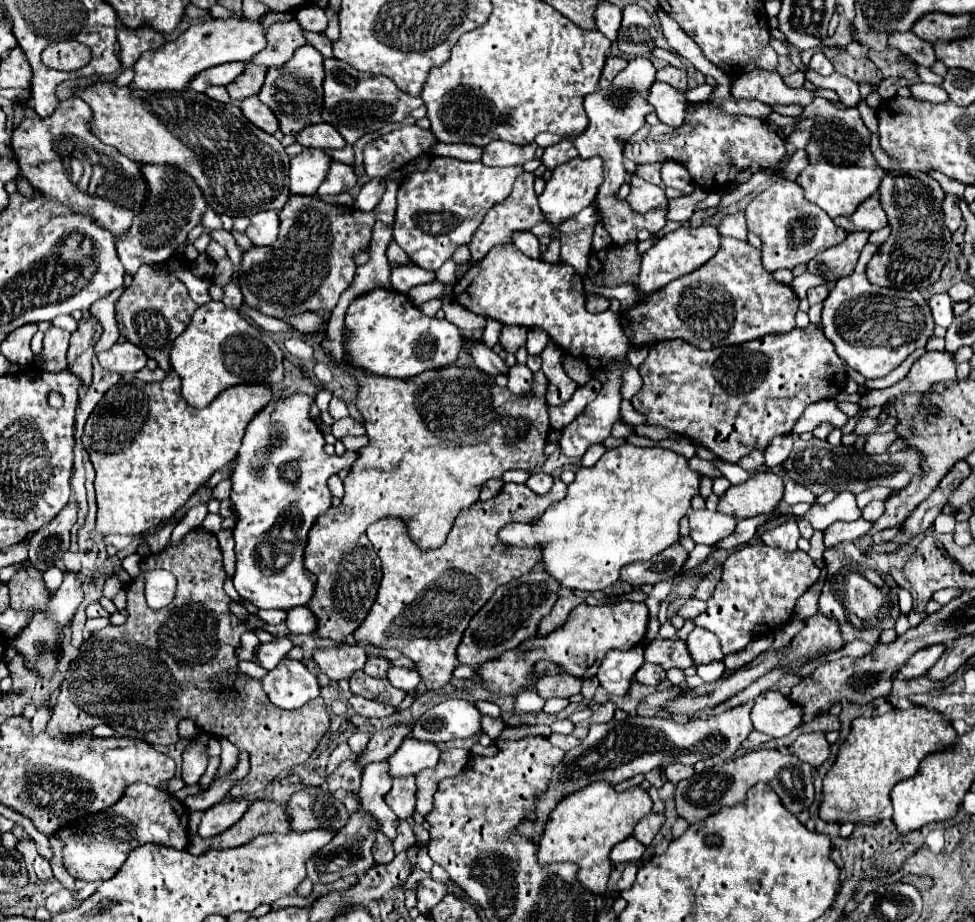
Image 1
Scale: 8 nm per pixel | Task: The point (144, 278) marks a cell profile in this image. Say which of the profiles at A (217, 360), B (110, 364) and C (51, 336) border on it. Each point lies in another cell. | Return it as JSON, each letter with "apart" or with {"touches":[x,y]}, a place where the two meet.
{"A":{"touches":[178,336]},"B":{"touches":[138,346]},"C":"apart"}

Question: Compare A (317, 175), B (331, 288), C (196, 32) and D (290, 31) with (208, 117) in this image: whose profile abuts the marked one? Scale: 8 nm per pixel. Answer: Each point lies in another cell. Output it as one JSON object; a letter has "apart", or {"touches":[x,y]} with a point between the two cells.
{"A":{"touches":[287,176]},"B":{"touches":[285,204]},"C":{"touches":[156,89]},"D":"apart"}

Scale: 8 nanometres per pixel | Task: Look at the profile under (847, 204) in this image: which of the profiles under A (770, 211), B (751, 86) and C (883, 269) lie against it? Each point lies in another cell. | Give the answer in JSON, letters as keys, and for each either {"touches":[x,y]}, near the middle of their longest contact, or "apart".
{"A":{"touches":[811,202]},"B":{"touches":[817,96]},"C":{"touches":[880,183]}}

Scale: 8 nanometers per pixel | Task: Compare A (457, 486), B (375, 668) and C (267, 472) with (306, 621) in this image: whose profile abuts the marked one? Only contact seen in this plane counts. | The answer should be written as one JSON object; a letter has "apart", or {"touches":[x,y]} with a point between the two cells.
{"A":{"touches":[314,616]},"B":"apart","C":{"touches":[297,607]}}

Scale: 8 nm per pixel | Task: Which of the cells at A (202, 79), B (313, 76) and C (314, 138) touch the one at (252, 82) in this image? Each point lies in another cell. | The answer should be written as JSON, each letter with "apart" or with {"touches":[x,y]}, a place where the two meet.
{"A":{"touches":[237,76]},"B":{"touches":[263,82]},"C":"apart"}

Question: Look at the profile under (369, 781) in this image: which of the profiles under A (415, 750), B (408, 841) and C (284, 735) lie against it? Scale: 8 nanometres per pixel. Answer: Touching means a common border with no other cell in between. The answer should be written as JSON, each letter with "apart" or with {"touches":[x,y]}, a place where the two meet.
{"A":{"touches":[389,769]},"B":{"touches":[396,831]},"C":"apart"}

